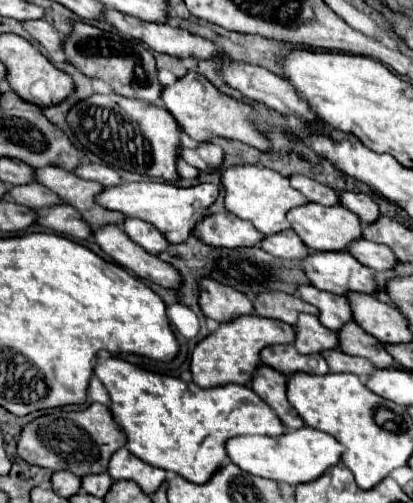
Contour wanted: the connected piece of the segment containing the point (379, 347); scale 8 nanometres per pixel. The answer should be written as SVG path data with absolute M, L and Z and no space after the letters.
M355 322L345 324L339 332L339 350L351 356L361 356L371 360L377 368L395 368L395 360L385 350L385 342L363 332Z

